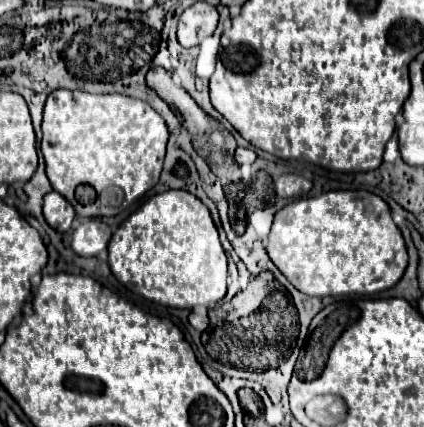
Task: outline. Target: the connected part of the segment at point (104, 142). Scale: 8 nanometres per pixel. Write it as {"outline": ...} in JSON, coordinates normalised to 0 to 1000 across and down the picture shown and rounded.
{"outline":[[[130,211],[111,230],[97,300],[111,417],[196,511],[271,506],[333,468],[375,422],[399,309],[389,281],[337,234]]]}

